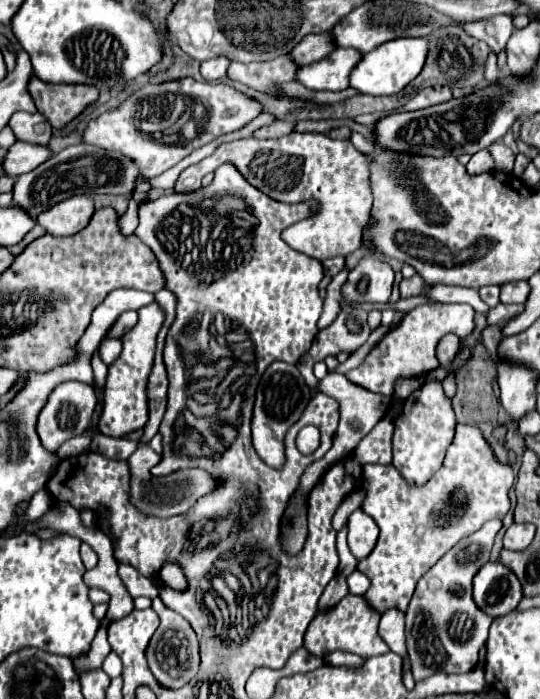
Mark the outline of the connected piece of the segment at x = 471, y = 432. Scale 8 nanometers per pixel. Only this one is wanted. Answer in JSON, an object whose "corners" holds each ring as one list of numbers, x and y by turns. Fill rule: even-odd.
{"corners":[[458,425,452,445,446,451,444,465,432,475,432,479,420,487,408,485,402,475,396,471,394,465,364,465,362,481,366,487,366,499,362,509,376,521,380,527,380,537,374,551,358,563,358,571,362,571,370,581,370,589,366,591,368,603,378,611,386,611,396,607,406,611,408,601,414,593,416,581,446,553,450,551,460,539,478,531,490,519,502,519,510,509,508,491,514,485,514,473,510,465,502,465,496,461,492,449,488,447,486,439,480,431,472,425]]}

